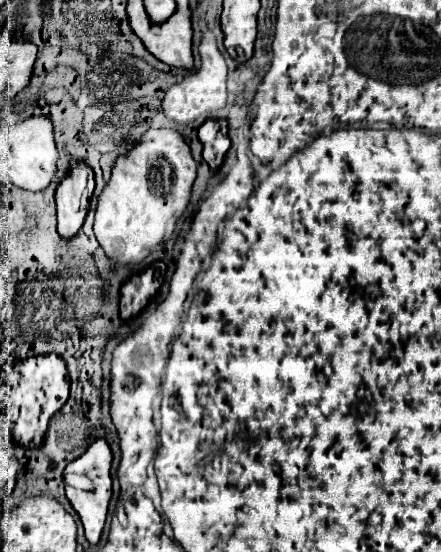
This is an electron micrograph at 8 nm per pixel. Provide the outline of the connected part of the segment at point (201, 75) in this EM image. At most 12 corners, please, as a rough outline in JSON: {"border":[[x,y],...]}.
{"border":[[210,30],[202,66],[172,84],[164,114],[182,126],[226,106],[226,62]]}

